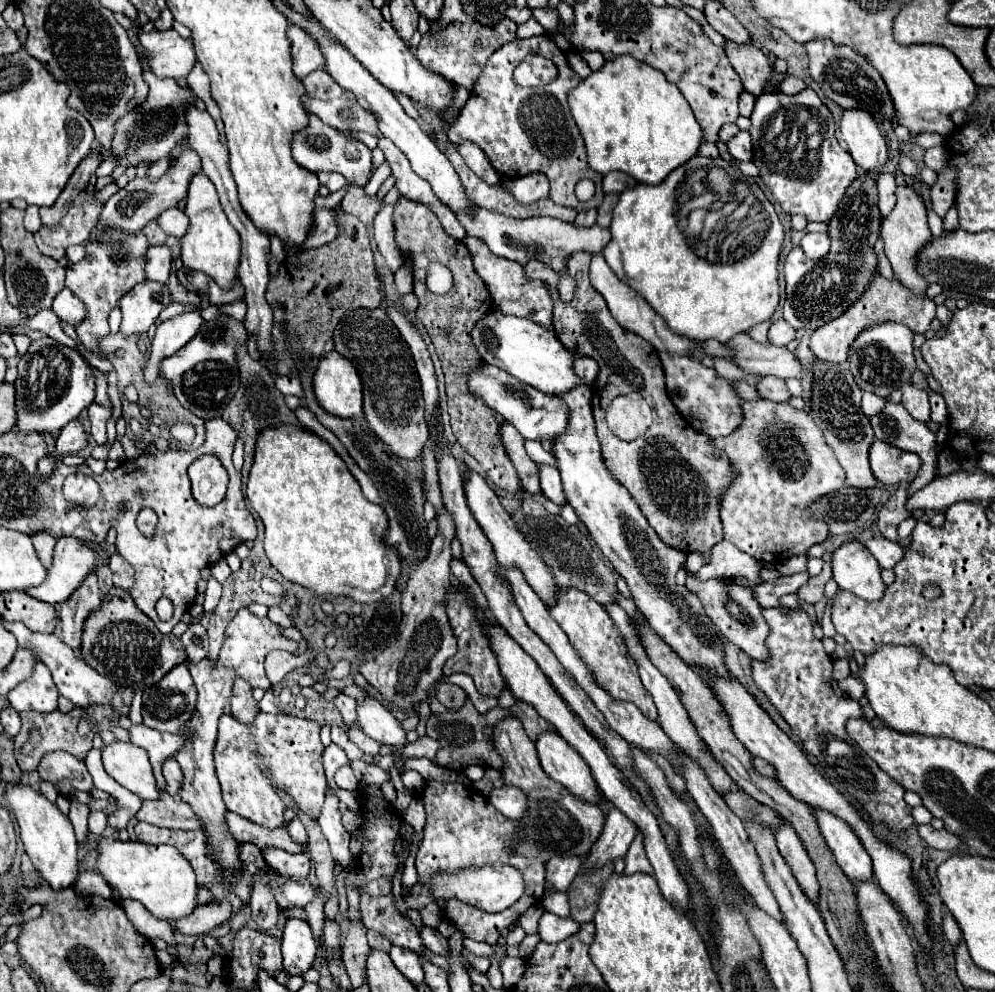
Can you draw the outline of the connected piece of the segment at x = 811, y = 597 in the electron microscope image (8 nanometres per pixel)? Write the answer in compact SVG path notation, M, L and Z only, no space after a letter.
M826 563L820 575L810 577L810 581L798 589L798 597L800 597L802 601L814 605L816 601L820 601L820 599L824 597L824 585L826 585L826 581L828 581L830 577L832 577L832 571L830 571L830 565Z

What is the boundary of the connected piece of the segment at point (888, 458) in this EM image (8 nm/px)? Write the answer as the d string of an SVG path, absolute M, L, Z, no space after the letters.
M876 439L870 445L870 469L878 483L896 485L900 481L912 481L918 475L920 457Z

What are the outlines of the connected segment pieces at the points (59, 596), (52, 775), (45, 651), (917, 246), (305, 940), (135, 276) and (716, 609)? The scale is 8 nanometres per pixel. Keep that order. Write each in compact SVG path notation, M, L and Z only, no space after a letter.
M60 537L60 539L56 541L56 545L54 545L52 565L46 569L46 579L44 579L44 583L38 585L38 587L30 587L30 589L26 589L24 593L30 595L30 597L34 597L34 599L40 599L40 601L44 601L44 603L58 605L58 603L66 601L66 599L72 595L74 587L78 587L78 583L82 583L82 579L84 579L94 567L108 563L108 557L110 557L110 555L98 553L98 551L86 547L82 539L76 539L76 537Z
M66 751L46 753L38 765L38 773L44 781L50 781L64 795L72 789L90 791L94 787L84 761L76 759Z
M4 623L4 627L18 639L20 647L30 649L50 669L52 679L54 679L60 695L70 699L76 707L90 709L92 705L104 705L104 707L112 705L114 695L118 693L118 685L114 681L106 679L104 675L100 675L98 671L94 671L92 667L88 667L80 657L76 657L76 653L60 637L30 631L24 623Z
M902 185L896 189L896 207L892 209L892 213L888 217L882 219L880 237L884 241L884 253L894 269L894 275L898 275L898 279L910 291L924 295L926 281L916 273L914 263L916 263L916 253L932 239L932 233L930 233L928 221L926 221L926 207L924 207L922 199L918 197L918 193L914 189L910 189L908 185Z
M294 915L286 917L282 935L282 959L288 975L304 975L316 957L316 941L310 925Z
M144 233L138 235L110 235L102 247L90 247L86 243L86 259L82 263L74 263L66 269L66 287L82 299L86 307L86 317L76 323L76 333L86 351L96 357L104 357L100 351L100 341L110 333L108 329L108 313L118 305L120 297L124 297L134 285L144 281L144 255L148 243Z
M686 571L686 589L702 601L702 607L704 607L706 615L712 619L712 623L718 627L718 631L728 641L732 641L736 647L740 647L752 659L766 659L764 641L766 641L766 635L768 635L768 627L766 627L766 621L762 619L762 607L752 597L750 589L738 587L728 579L700 581L690 571Z

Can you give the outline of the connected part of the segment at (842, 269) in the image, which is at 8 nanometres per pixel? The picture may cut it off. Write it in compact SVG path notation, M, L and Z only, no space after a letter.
M794 247L786 261L784 261L784 279L786 279L786 301L784 301L784 321L790 323L794 329L806 329L814 331L828 321L836 319L848 303L858 299L866 285L872 279L872 273L876 271L876 255L874 249L860 249L858 253L836 253L826 255L822 259L806 259L804 251L800 247Z

